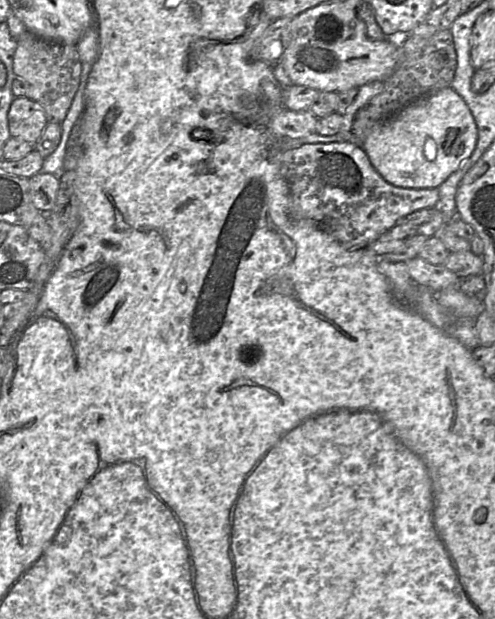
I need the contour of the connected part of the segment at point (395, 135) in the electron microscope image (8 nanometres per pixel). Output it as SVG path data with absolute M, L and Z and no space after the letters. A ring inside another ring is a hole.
M446 87L404 107L377 127L362 148L388 183L400 188L438 188L472 155L477 140L477 125L470 109L455 90Z

